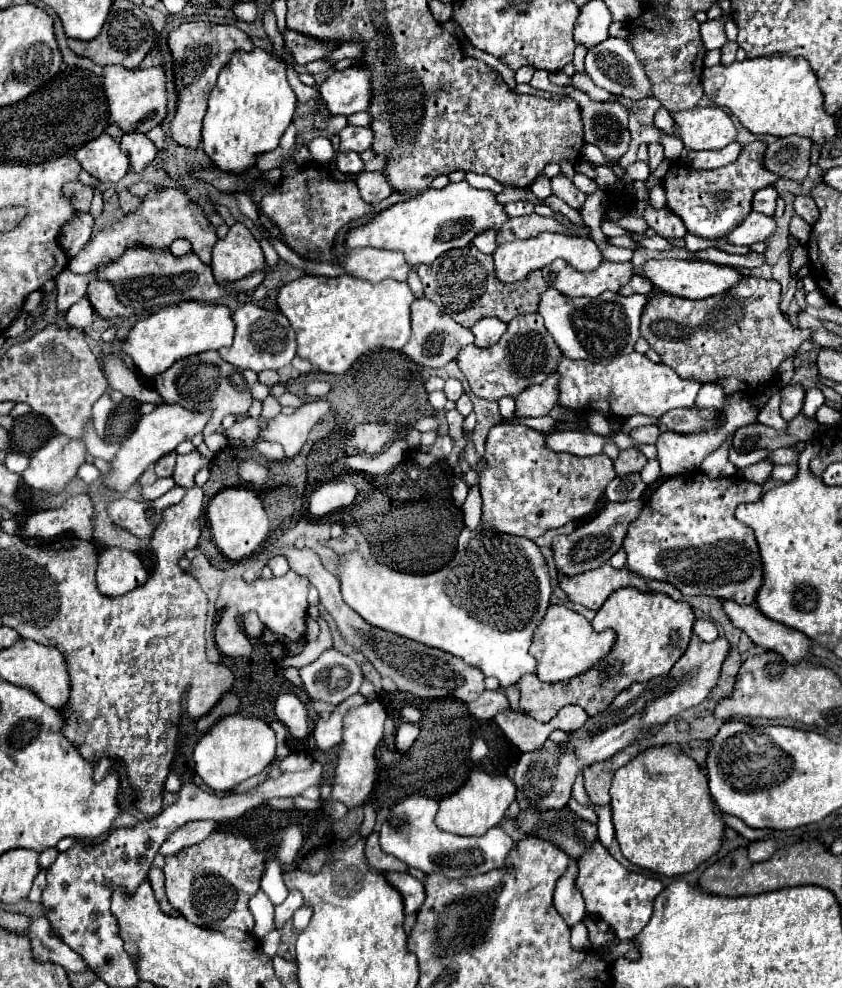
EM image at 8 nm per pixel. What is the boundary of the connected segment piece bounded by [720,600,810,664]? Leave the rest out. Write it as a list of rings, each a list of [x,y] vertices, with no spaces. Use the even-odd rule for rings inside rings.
[[[720,600],[720,604],[734,628],[748,634],[754,644],[782,654],[792,664],[808,654],[810,640],[802,636],[802,632],[796,632],[780,622],[770,620],[754,604],[738,606],[734,600]]]

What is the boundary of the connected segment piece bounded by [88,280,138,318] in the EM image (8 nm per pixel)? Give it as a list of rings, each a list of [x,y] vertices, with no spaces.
[[[90,280],[88,286],[88,300],[92,302],[96,314],[102,318],[116,318],[116,316],[132,316],[138,312],[130,312],[130,308],[122,306],[116,298],[116,292],[110,282],[102,280]]]

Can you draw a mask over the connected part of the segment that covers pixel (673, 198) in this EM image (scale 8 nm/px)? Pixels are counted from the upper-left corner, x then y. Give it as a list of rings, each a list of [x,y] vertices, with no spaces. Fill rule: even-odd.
[[[750,142],[742,148],[736,162],[716,168],[716,170],[694,170],[682,160],[670,164],[662,178],[662,188],[666,192],[666,208],[680,216],[686,230],[700,238],[724,238],[728,236],[752,210],[752,198],[756,190],[772,186],[778,176],[764,168],[766,142]]]

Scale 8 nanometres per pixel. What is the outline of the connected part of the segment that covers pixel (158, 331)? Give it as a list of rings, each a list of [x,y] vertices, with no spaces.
[[[186,300],[164,306],[158,312],[150,314],[148,318],[138,320],[136,326],[130,330],[122,350],[132,356],[136,368],[144,376],[156,376],[166,368],[170,368],[180,358],[230,346],[234,338],[234,330],[236,324],[232,320],[232,310],[228,306]]]

